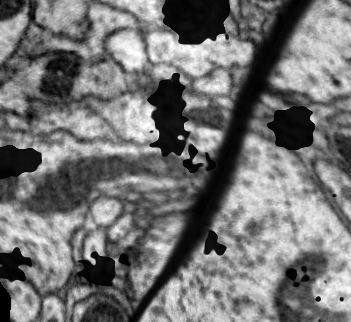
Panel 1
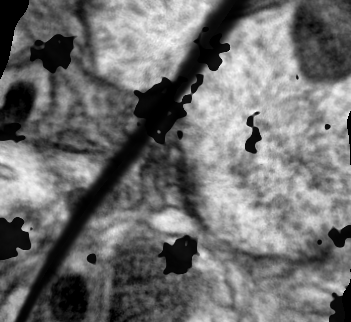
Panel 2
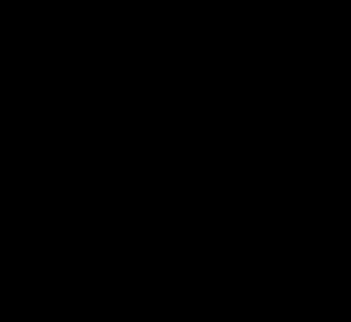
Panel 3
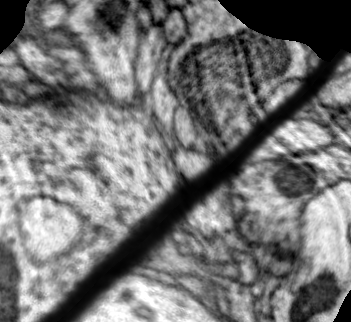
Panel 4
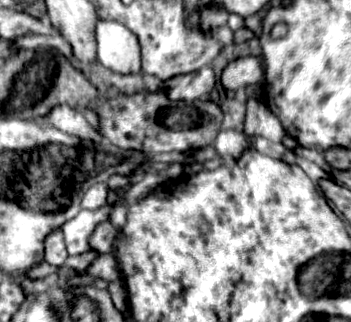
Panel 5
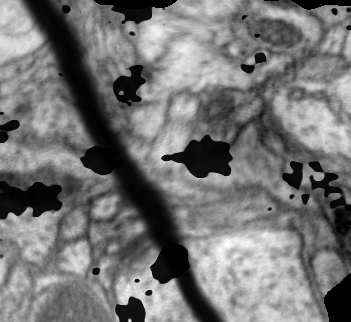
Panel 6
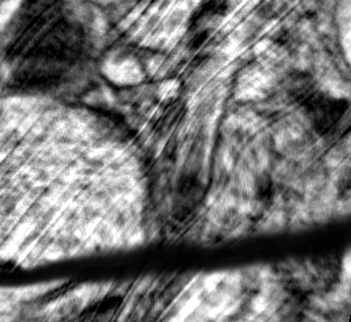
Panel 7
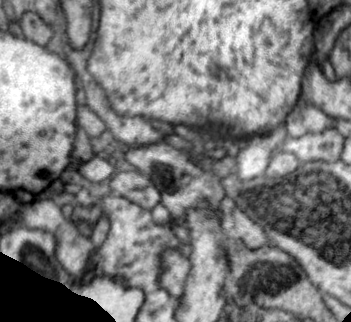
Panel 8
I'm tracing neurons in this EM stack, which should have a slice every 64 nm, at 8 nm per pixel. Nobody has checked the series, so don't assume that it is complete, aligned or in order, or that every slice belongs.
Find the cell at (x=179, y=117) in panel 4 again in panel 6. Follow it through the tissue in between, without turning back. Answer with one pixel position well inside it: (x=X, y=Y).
(x=106, y=206)

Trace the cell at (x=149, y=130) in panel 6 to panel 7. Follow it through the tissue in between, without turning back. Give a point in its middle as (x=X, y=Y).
(x=271, y=222)

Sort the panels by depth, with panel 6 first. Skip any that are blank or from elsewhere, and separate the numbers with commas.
6, 7, 1, 5, 8, 2, 4

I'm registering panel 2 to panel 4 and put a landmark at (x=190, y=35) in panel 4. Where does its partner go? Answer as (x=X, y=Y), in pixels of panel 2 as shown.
(x=213, y=321)

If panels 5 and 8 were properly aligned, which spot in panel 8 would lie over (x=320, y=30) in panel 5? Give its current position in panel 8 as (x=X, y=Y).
(x=12, y=150)

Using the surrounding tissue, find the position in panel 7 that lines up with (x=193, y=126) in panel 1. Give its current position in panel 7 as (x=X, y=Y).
(x=219, y=216)

